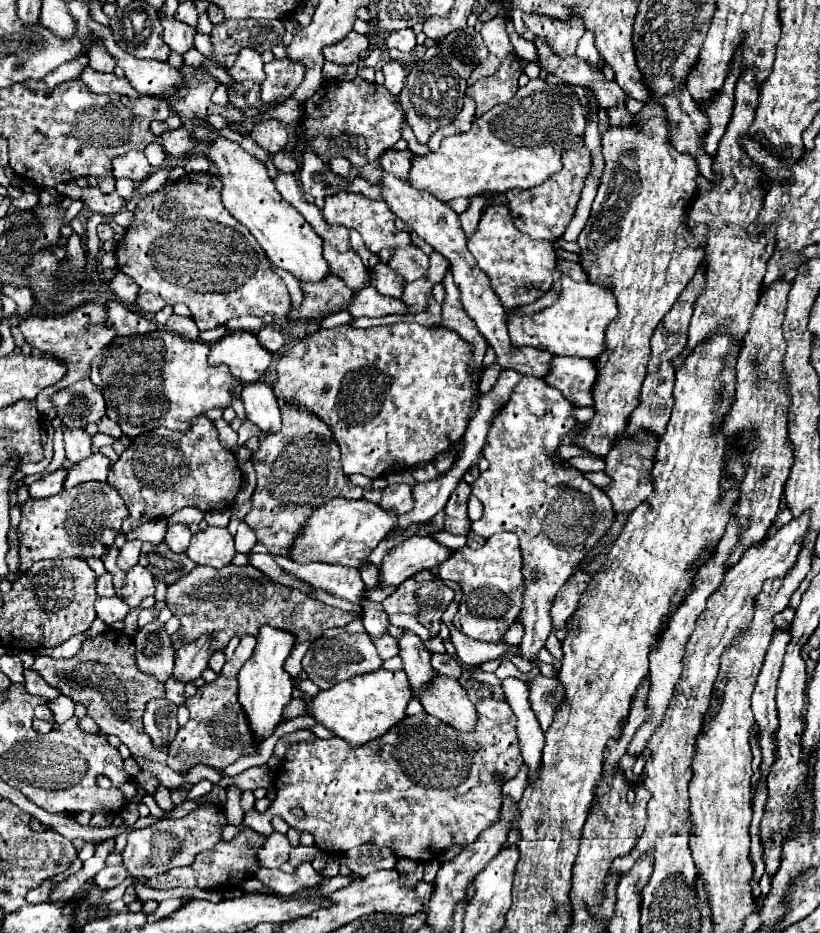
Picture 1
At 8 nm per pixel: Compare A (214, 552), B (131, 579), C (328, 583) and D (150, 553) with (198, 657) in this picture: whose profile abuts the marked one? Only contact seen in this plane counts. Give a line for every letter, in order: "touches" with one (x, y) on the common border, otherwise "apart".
A: apart
B: apart
C: apart
D: apart

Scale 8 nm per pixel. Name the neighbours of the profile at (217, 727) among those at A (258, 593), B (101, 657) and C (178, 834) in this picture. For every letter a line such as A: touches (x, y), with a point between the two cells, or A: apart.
A: touches (249, 635)
B: touches (167, 754)
C: apart

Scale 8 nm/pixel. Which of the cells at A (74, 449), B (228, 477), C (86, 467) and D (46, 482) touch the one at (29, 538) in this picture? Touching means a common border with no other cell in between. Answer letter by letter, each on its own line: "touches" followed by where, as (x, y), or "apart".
A: apart
B: touches (121, 500)
C: touches (84, 482)
D: touches (45, 497)

